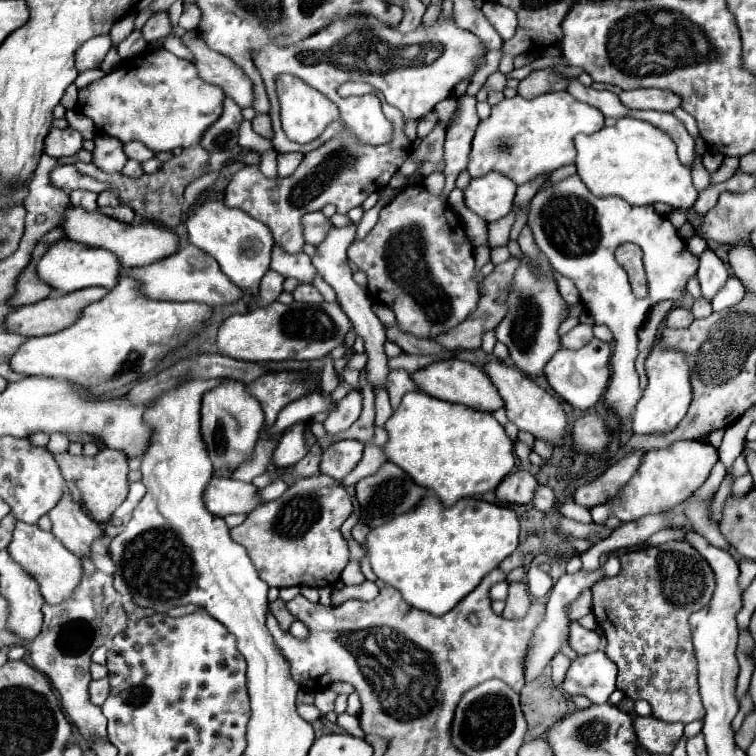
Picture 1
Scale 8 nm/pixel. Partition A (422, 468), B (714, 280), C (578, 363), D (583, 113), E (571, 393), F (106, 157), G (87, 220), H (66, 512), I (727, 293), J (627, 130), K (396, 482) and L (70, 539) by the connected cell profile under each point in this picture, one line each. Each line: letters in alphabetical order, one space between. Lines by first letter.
A
B
C E
D
F
G
H L
I
J
K

